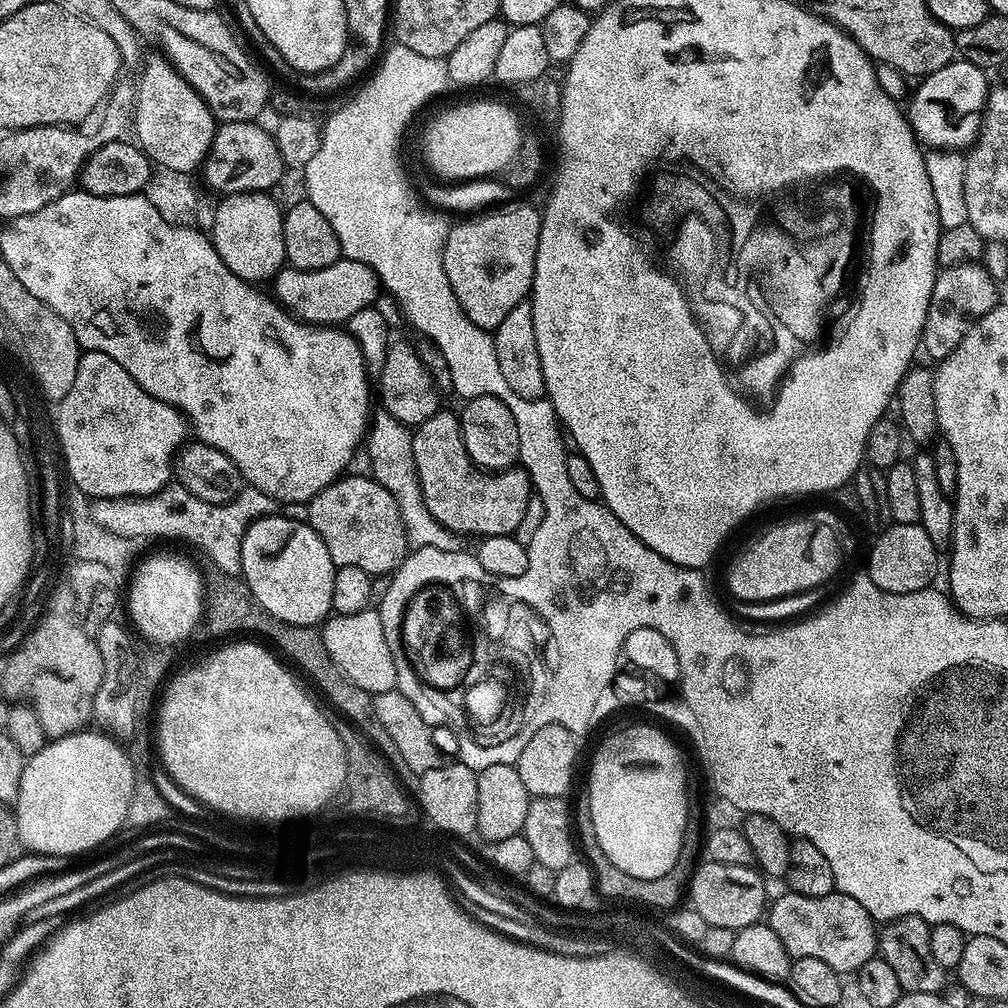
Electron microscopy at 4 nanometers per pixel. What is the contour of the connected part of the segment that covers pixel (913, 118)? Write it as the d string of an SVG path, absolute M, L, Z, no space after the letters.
M953 58L949 64L942 66L942 70L923 77L917 83L920 84L917 88L915 85L911 102L906 108L906 115L911 123L912 131L916 134L917 140L921 142L929 140L929 145L937 148L967 149L978 130L978 113L983 109L984 102L988 98L990 81L984 76L987 76L985 69L974 66L965 60Z

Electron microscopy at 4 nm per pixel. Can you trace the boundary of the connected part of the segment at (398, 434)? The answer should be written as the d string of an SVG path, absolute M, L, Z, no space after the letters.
M379 411L378 414L377 418L375 415L374 423L370 428L370 435L366 440L368 456L372 459L370 472L381 486L390 490L390 494L398 506L398 514L402 514L402 522L408 535L409 545L416 550L433 548L434 550L450 552L461 551L461 537L446 526L439 524L434 518L434 514L430 514L430 510L426 510L426 502L422 498L422 490L416 477L416 463L412 449L413 429L407 424L398 422L386 411Z

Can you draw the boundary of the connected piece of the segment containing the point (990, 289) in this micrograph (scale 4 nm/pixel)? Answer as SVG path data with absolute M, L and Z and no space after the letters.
M980 262L950 265L937 271L922 341L923 351L928 351L932 362L944 360L954 350L954 346L976 325L976 321L990 314L990 310L994 310L997 304L1001 303L1002 296L996 288L999 288L998 281Z

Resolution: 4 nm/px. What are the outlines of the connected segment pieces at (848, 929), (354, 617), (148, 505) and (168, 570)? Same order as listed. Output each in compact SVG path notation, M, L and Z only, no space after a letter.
M785 891L785 896L780 896L776 901L771 901L770 907L766 912L766 922L778 934L778 939L782 946L786 946L788 955L793 958L818 958L826 962L835 972L841 974L854 974L866 962L874 959L878 952L878 924L872 919L872 915L862 906L862 902L854 902L841 892L831 892L822 898L810 898L797 892Z
M371 607L358 614L329 615L322 624L324 645L334 666L338 666L338 670L346 679L370 694L391 692L396 687L394 657L390 655L390 650L386 646L386 634L382 628L379 611Z
M169 482L150 496L131 495L121 497L99 497L90 506L91 519L107 528L109 531L122 538L136 540L136 538L172 538L186 540L188 543L200 548L213 562L211 564L217 571L224 572L227 576L243 575L242 542L246 530L264 516L271 515L276 508L276 502L268 495L262 494L257 488L243 487L239 494L228 503L210 503L202 498L197 498L182 485Z
M152 556L134 572L128 590L128 610L142 637L189 639L203 617L203 575L184 558Z

